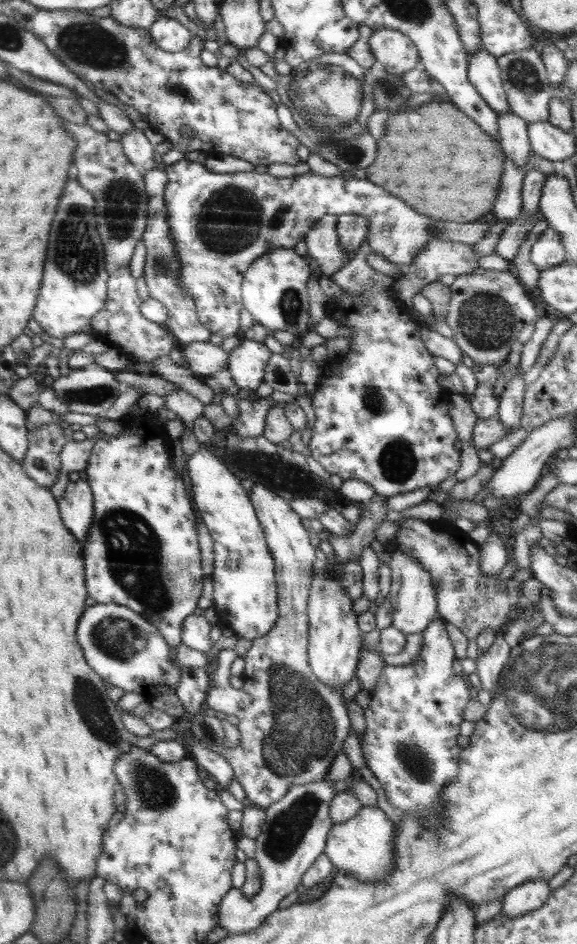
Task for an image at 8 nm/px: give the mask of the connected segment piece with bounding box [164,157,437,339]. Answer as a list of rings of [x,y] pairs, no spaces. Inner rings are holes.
[[[200,157],[194,162],[183,158],[166,165],[164,171],[167,171],[168,177],[165,192],[167,222],[182,270],[178,277],[180,289],[194,298],[198,321],[223,339],[241,334],[239,320],[244,308],[240,297],[241,282],[250,264],[273,250],[294,248],[298,241],[305,239],[312,223],[326,214],[362,216],[368,222],[368,246],[386,261],[404,268],[413,262],[420,251],[425,250],[429,241],[437,240],[432,218],[428,220],[428,216],[410,210],[410,206],[406,206],[400,198],[384,192],[380,186],[366,179],[351,177],[345,180],[342,176],[324,177],[312,172],[278,178],[267,172],[257,172],[255,168],[248,172],[215,173],[203,165]]]

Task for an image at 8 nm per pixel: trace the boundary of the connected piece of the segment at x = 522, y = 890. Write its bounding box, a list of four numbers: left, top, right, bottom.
[500,877,551,917]

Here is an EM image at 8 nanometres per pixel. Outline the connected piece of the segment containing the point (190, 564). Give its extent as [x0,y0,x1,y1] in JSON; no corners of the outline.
[85,411,205,648]

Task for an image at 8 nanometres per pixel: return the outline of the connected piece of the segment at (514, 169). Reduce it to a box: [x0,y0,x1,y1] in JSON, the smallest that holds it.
[494,154,528,220]

